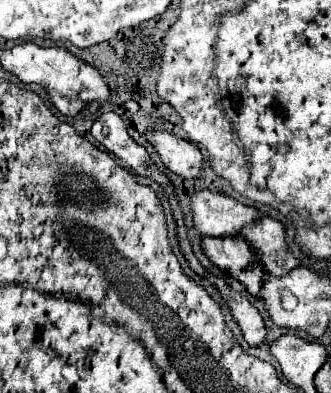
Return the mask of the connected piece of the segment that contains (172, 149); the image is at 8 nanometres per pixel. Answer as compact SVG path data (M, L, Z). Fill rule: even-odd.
M148 130L144 136L170 172L182 178L196 178L200 174L202 154L190 140L164 130Z

